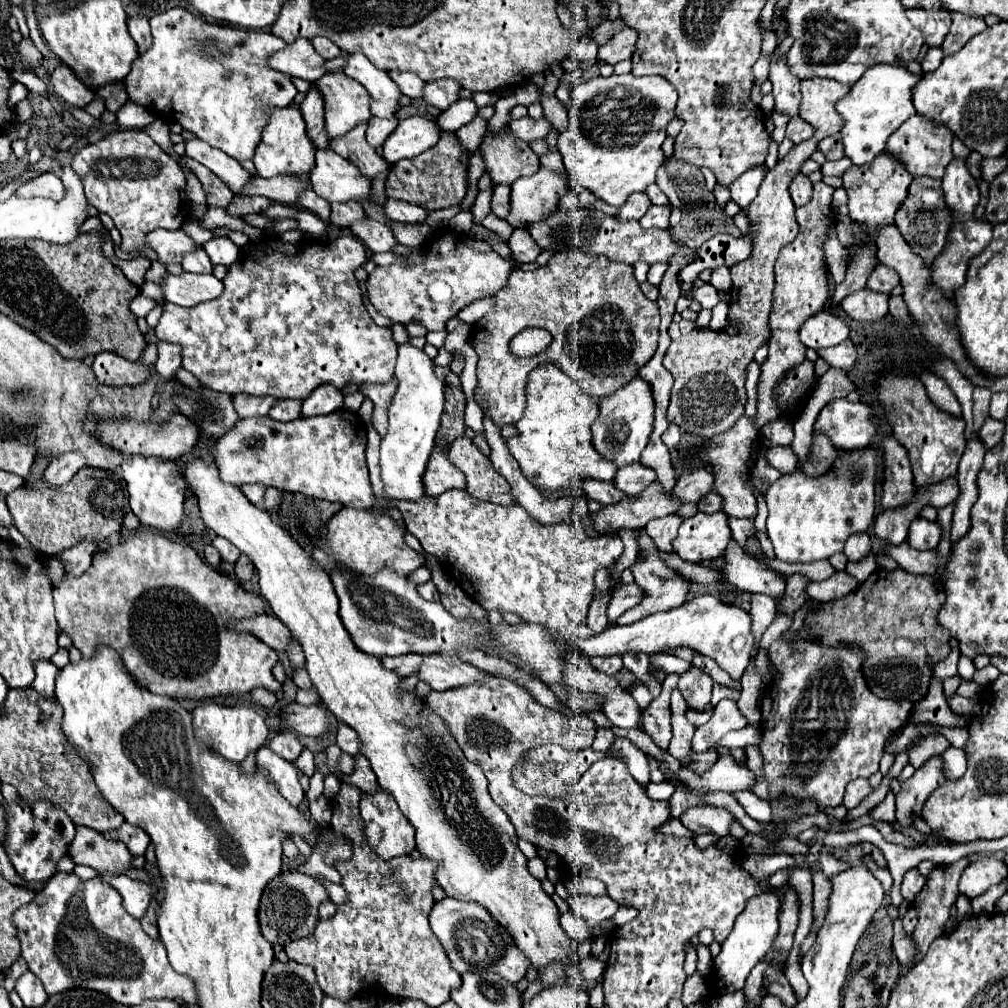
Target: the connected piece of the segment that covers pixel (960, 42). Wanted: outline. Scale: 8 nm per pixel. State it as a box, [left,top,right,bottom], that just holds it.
[941,11,987,55]

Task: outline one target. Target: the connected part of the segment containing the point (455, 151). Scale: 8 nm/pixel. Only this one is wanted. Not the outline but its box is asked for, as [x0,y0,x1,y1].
[385,131,469,211]

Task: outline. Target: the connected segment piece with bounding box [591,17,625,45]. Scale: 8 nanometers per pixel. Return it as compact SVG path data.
M617 17L617 19L607 19L607 21L603 21L593 33L591 33L591 37L599 43L599 45L605 45L617 31L621 31L625 27L625 21L621 19L621 17Z

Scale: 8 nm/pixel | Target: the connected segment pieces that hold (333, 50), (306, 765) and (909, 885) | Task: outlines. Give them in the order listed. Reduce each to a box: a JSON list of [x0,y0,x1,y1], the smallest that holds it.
[[311,37,341,59],[295,749,315,775],[901,867,925,903]]

